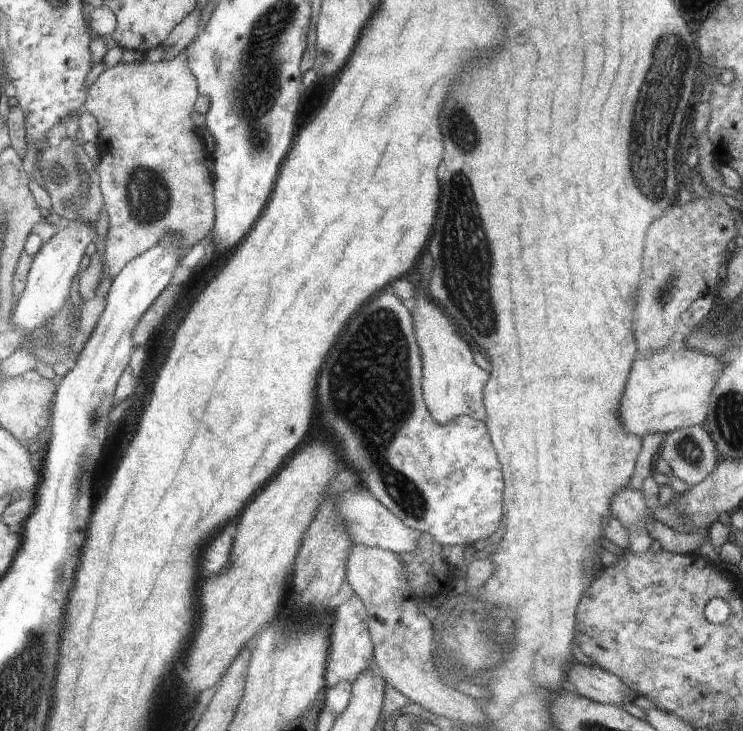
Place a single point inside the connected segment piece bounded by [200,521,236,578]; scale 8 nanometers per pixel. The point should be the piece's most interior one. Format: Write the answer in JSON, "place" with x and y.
{"place":[218,555]}

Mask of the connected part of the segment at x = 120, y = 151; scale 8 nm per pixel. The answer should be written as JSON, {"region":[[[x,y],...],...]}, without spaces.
{"region":[[[195,36],[190,44],[178,56],[173,59],[162,59],[157,63],[146,63],[136,61],[133,63],[118,63],[112,68],[107,68],[102,72],[97,80],[91,85],[90,94],[86,98],[86,106],[88,112],[93,114],[99,124],[99,139],[97,140],[97,152],[99,154],[99,164],[96,165],[95,170],[99,176],[99,187],[103,194],[105,202],[105,211],[109,216],[108,235],[105,237],[106,247],[103,255],[103,274],[106,274],[110,280],[123,272],[123,268],[140,254],[146,253],[154,245],[164,241],[168,234],[175,234],[177,245],[179,246],[180,254],[187,254],[190,252],[194,244],[198,244],[210,230],[212,230],[212,220],[214,220],[214,196],[212,196],[212,180],[210,180],[210,170],[208,164],[212,162],[212,156],[208,154],[202,136],[196,134],[194,124],[190,122],[190,112],[192,106],[198,98],[198,91],[196,90],[196,79],[194,78],[194,71],[190,67],[189,58],[186,52],[188,48],[194,44]]]}

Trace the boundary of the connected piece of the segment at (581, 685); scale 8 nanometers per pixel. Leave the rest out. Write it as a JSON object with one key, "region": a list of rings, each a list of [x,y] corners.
{"region":[[[576,661],[575,665],[572,665],[571,668],[567,670],[567,674],[570,675],[570,678],[568,678],[569,687],[580,696],[588,697],[599,703],[616,705],[617,707],[627,702],[632,702],[628,700],[628,692],[631,688],[628,687],[621,678],[610,674],[603,668],[596,665],[586,665]]]}

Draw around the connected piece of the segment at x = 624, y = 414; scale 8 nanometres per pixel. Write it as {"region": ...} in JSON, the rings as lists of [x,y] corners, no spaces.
{"region":[[[666,350],[646,359],[634,358],[626,390],[619,406],[619,418],[628,435],[667,435],[676,429],[701,426],[707,420],[709,397],[726,364],[700,351]]]}

